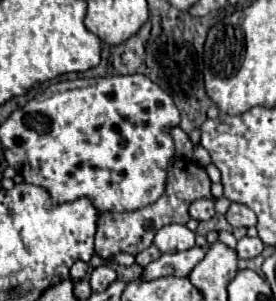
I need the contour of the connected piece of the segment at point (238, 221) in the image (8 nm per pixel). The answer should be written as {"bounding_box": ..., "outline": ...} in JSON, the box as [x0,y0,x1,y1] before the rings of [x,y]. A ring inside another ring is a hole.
{"bounding_box":[226,203,256,227],"outline":[[[232,203],[228,213],[226,213],[226,221],[232,227],[254,227],[256,225],[256,213],[250,211],[246,205]]]}

